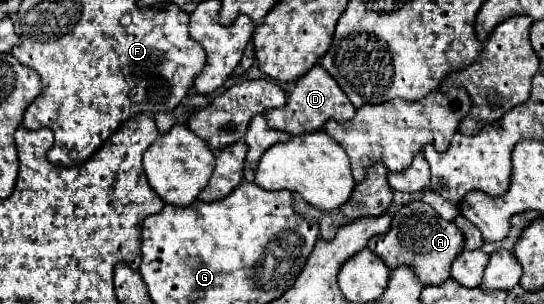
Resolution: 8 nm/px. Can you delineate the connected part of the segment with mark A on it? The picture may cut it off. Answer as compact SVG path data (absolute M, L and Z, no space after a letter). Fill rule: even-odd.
M411 200L405 206L393 208L389 232L373 236L367 248L377 254L389 270L409 266L423 286L439 286L451 276L451 264L463 252L463 234L453 222L443 220L429 204Z

